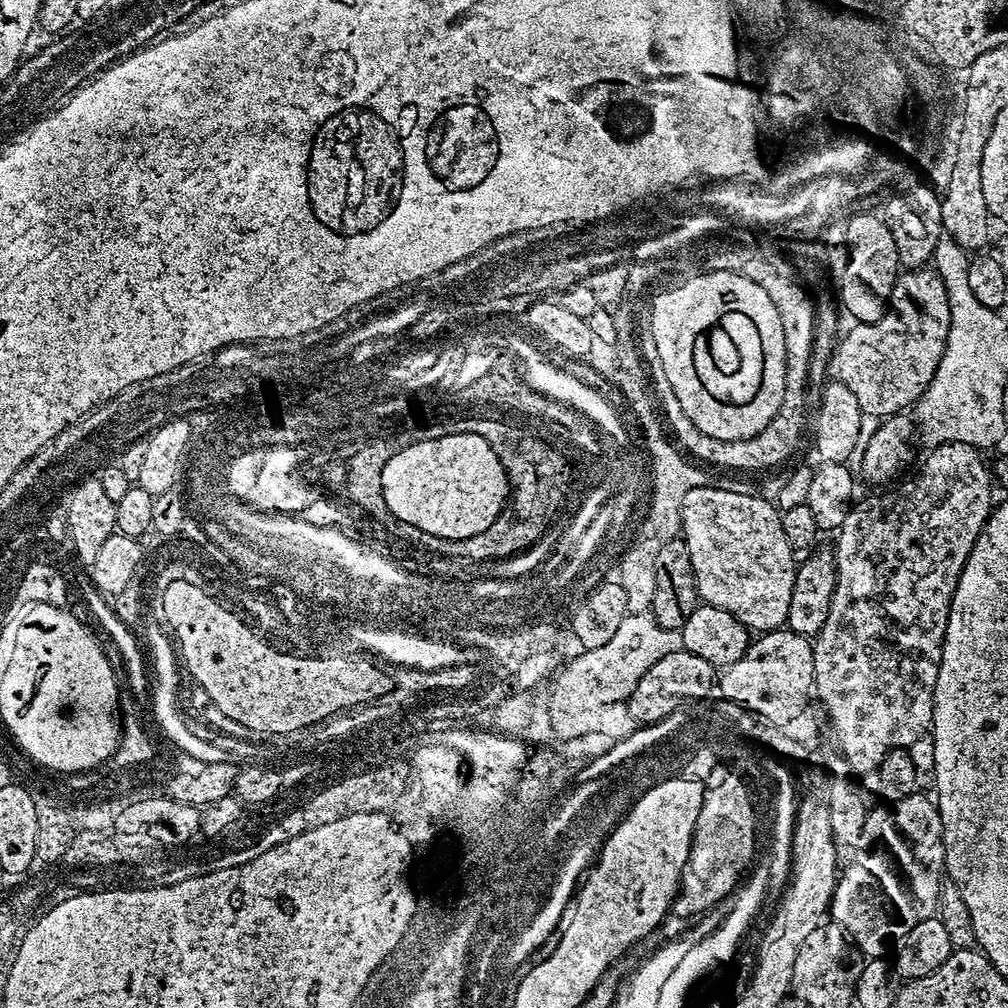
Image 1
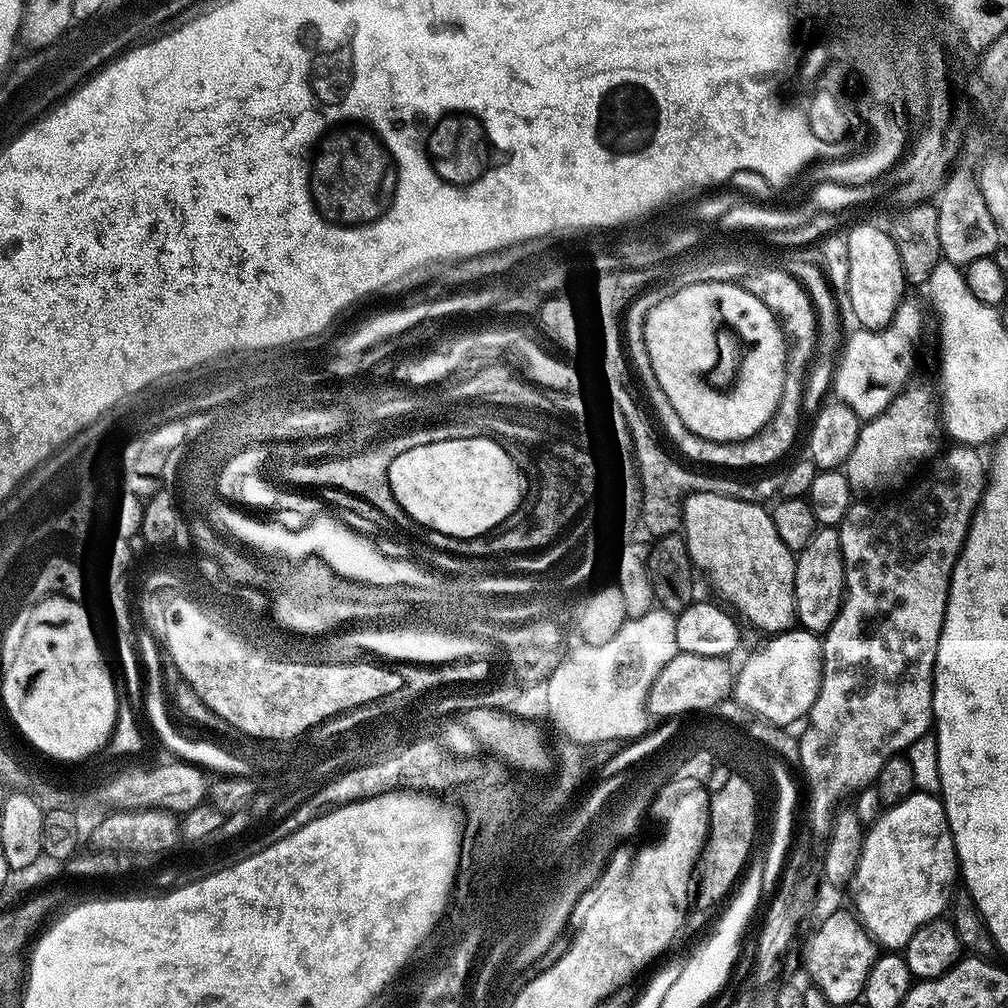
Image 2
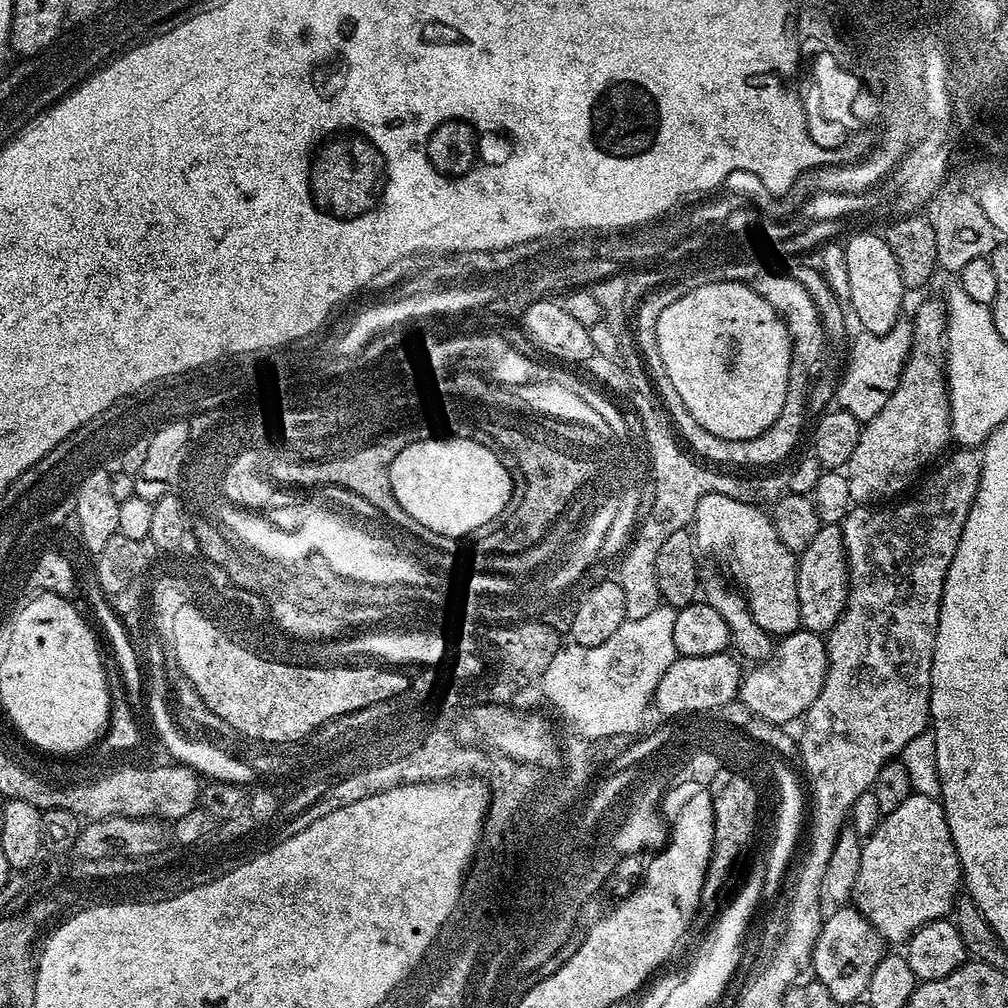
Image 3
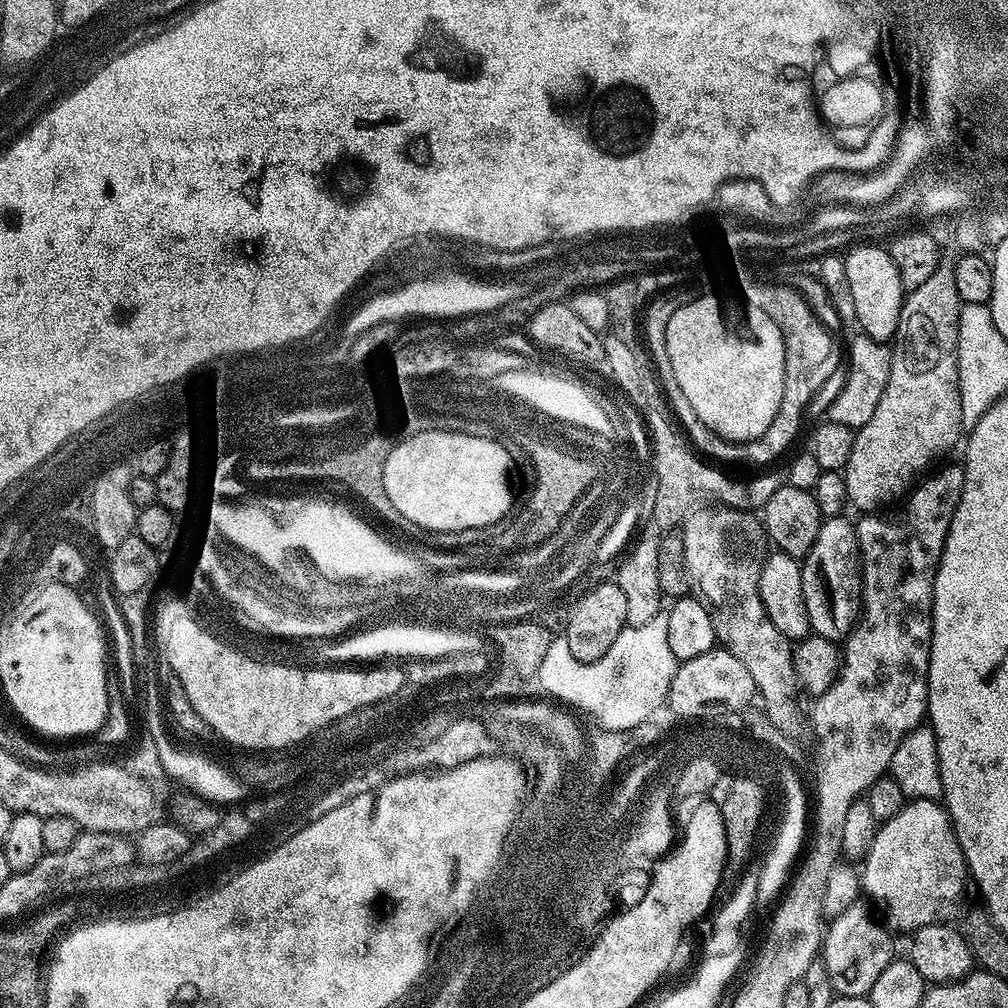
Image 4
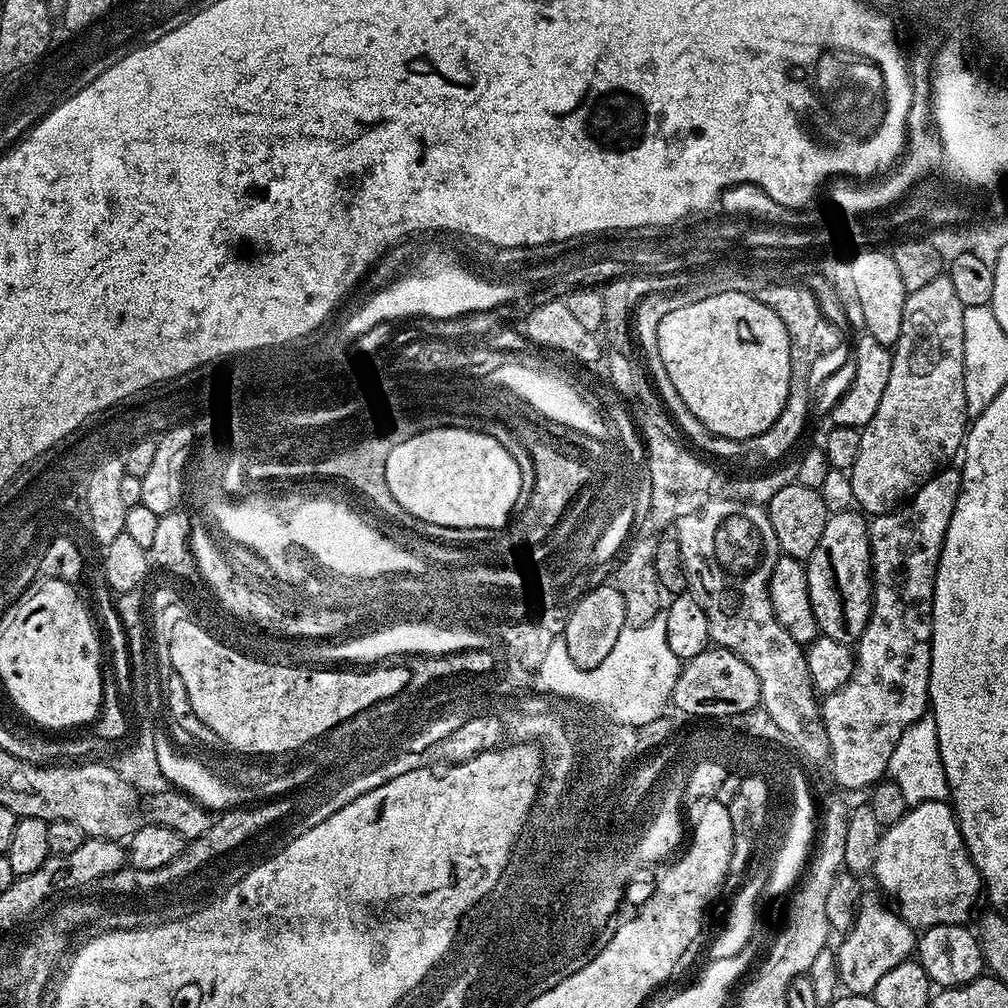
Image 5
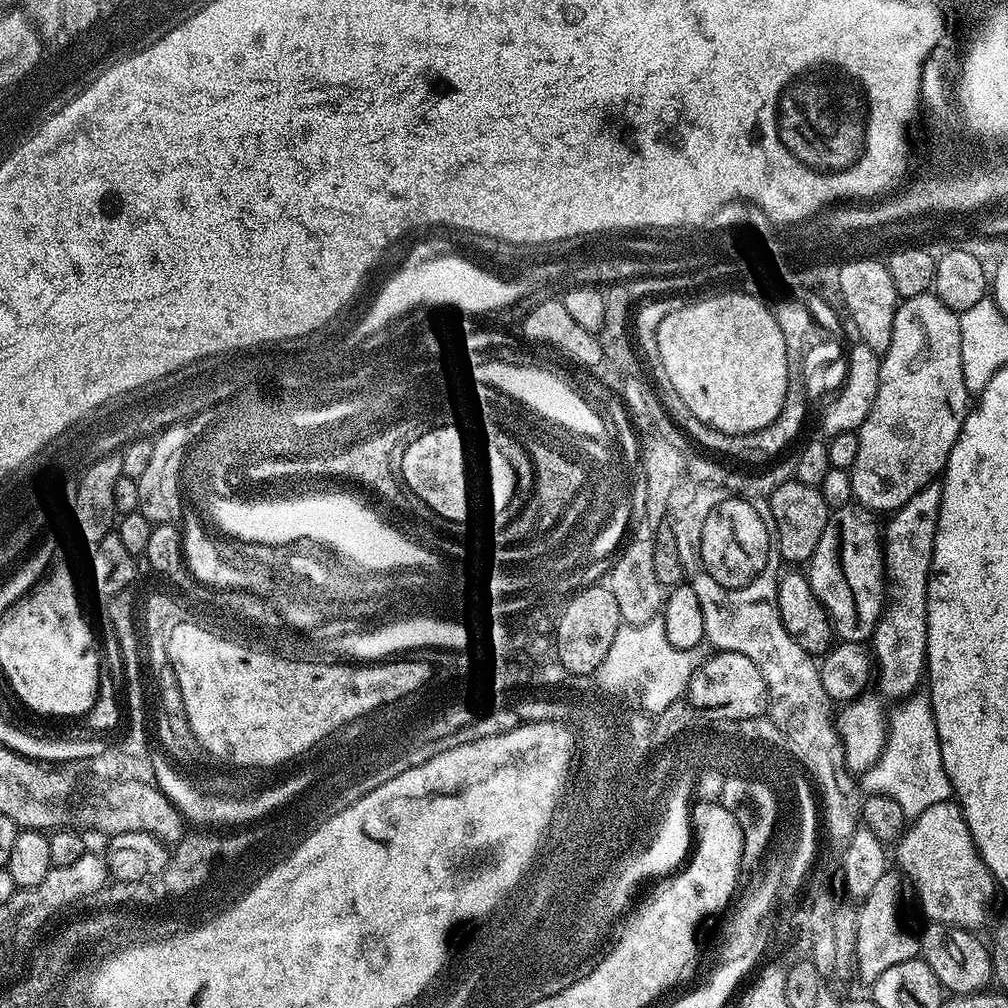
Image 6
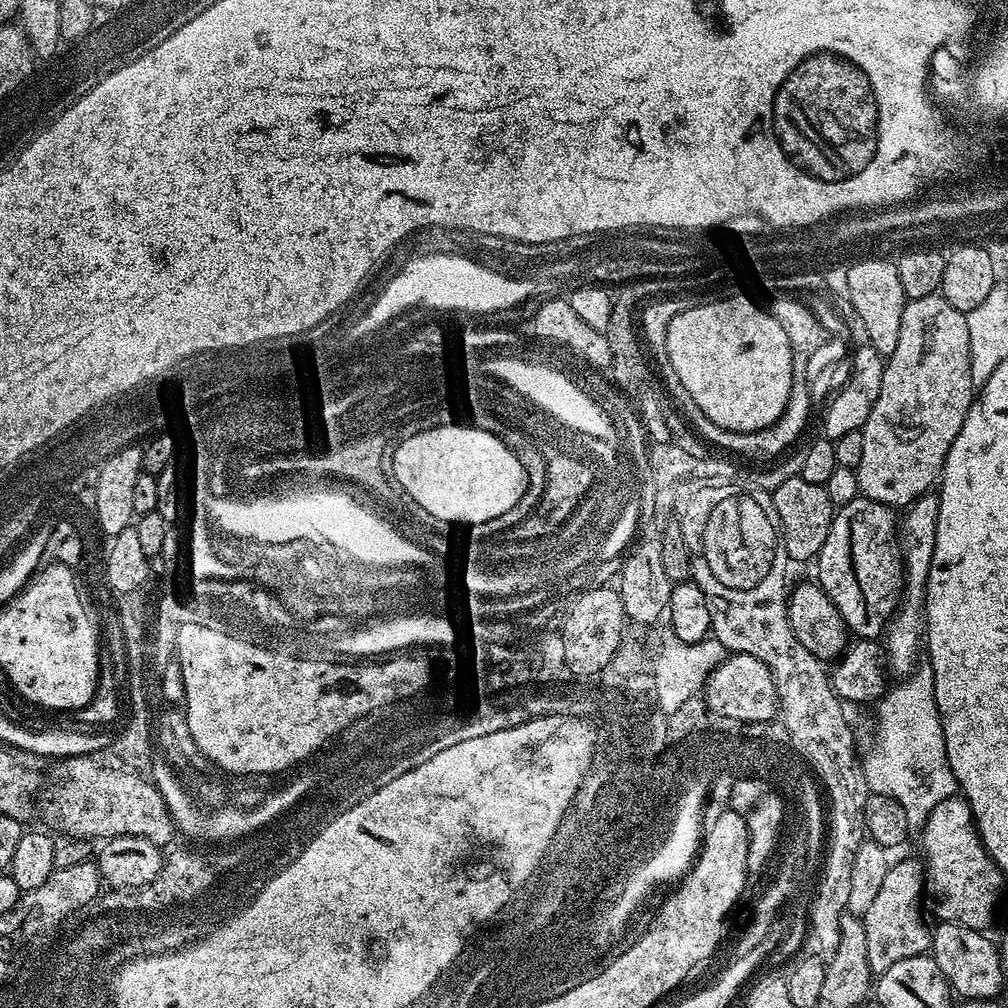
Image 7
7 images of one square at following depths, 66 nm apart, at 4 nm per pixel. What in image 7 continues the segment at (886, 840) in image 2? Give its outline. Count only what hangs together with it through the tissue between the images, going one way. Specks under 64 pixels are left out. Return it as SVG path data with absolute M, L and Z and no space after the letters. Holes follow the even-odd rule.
M955 794L939 802L919 835L924 847L922 863L926 869L926 892L929 897L932 895L935 919L977 930L987 929L1000 904L1006 878L984 849L967 800Z

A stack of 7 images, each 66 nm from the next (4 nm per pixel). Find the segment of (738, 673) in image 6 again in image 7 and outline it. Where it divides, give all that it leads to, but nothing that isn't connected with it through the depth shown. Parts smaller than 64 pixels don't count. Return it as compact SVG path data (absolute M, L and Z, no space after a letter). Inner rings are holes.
M737 652L720 661L708 673L702 688L702 700L710 711L746 723L766 723L778 716L776 687L770 670L756 656Z

